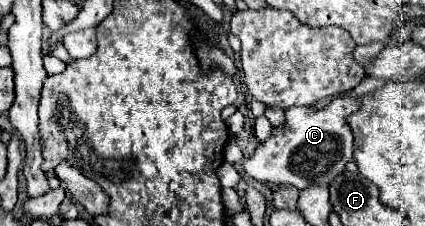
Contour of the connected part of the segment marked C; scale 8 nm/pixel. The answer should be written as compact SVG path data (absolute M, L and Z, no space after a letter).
M354 97L334 99L324 109L314 107L290 107L284 111L286 121L282 127L272 127L272 135L260 143L254 155L244 161L244 170L259 183L272 191L282 185L292 185L296 189L306 189L310 185L330 185L338 177L346 163L352 159L352 133L346 125L346 115L358 109Z

